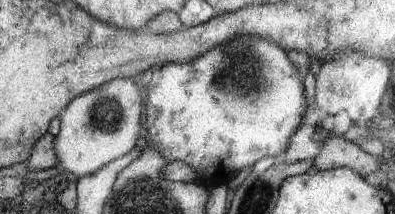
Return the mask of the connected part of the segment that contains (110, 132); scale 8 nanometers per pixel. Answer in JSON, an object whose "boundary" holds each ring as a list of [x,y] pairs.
{"boundary":[[[124,78],[103,82],[94,90],[79,94],[72,106],[60,114],[58,134],[53,142],[57,162],[63,170],[84,177],[94,173],[114,160],[126,154],[136,142],[140,130],[140,92],[138,88]]]}

